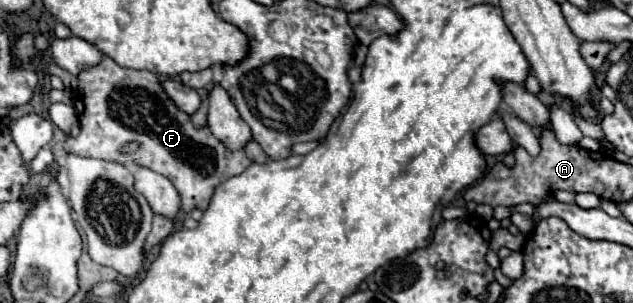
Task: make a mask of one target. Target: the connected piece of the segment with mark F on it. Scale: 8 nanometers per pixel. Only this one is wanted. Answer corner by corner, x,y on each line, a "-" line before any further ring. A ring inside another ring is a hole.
103,56
97,66
79,72
73,100
81,130
77,136
67,136
63,144
65,152
111,160
125,166
139,164
151,168
173,182
185,212
191,212
193,208
205,210
213,190
223,180
245,172
251,164
243,150
231,152
207,126
197,130
189,114
181,110
177,114
175,102
165,94
161,78
155,72
121,68
111,58
-
129,142
137,144
135,152
123,152
123,146

